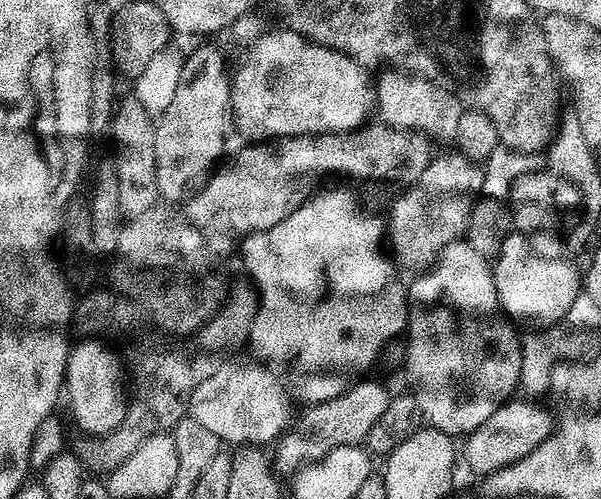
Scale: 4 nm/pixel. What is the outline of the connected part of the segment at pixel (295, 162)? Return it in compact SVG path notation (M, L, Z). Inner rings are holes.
M374 123L355 128L352 132L283 136L269 142L251 143L235 160L227 159L206 183L189 197L185 205L187 208L184 209L185 215L190 223L195 224L200 230L200 234L209 242L215 253L223 254L222 252L230 252L233 248L235 251L239 241L252 235L253 232L263 232L276 226L276 222L284 222L288 214L292 214L305 200L310 199L316 188L314 183L324 179L325 176L351 176L354 180L371 180L374 184L387 184L388 187L394 188L393 190L409 188L430 165L432 159L430 137L423 136L421 132L406 132L403 128L389 128L387 124Z

